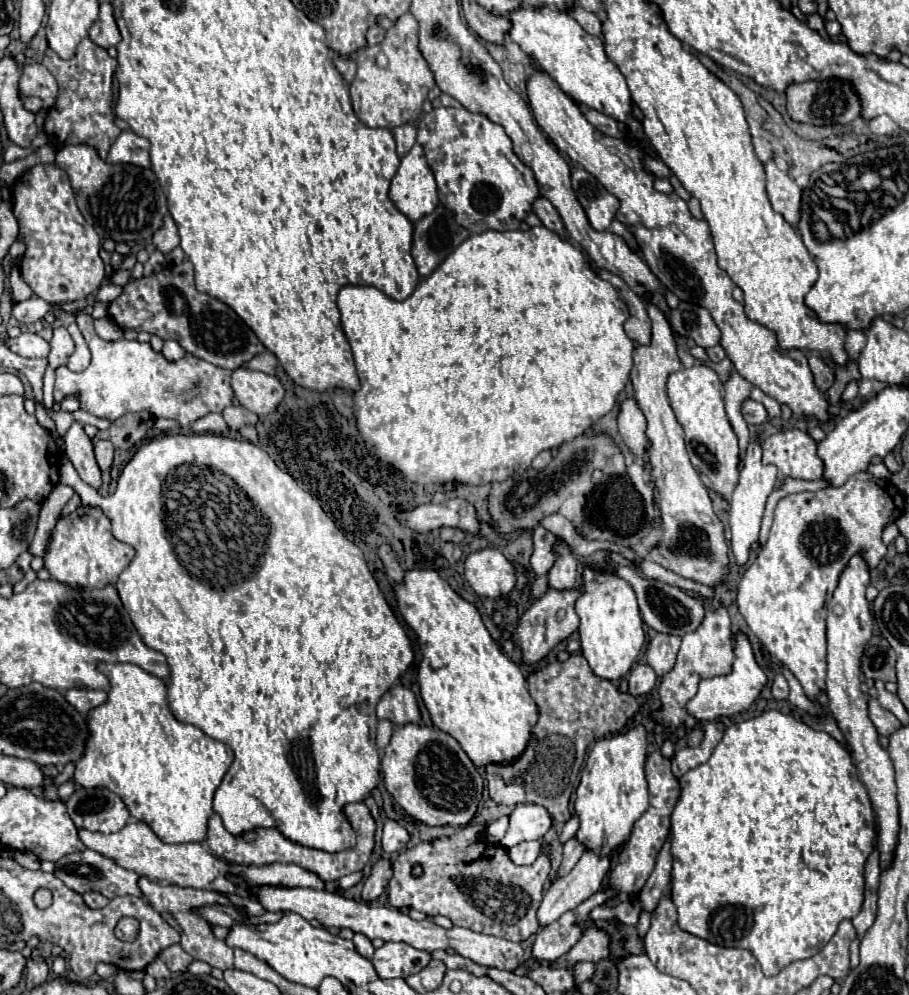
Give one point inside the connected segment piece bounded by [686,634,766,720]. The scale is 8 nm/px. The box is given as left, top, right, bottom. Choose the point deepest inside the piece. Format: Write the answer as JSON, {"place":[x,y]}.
{"place":[724,695]}

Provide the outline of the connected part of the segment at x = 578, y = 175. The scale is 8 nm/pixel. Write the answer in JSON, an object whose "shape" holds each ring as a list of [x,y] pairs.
{"shape":[[[584,168],[572,170],[572,188],[590,220],[590,226],[594,230],[608,230],[618,210],[618,198],[606,192],[606,188]]]}

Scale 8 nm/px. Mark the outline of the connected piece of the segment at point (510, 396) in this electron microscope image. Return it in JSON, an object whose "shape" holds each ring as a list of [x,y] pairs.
{"shape":[[[546,226],[506,232],[486,230],[482,234],[472,234],[428,278],[424,278],[416,292],[404,302],[388,298],[374,286],[348,284],[338,292],[338,308],[360,376],[360,390],[354,394],[356,426],[366,444],[374,448],[380,458],[398,468],[408,480],[420,484],[458,480],[466,486],[480,486],[488,482],[502,482],[510,476],[520,476],[542,450],[552,450],[572,442],[616,406],[618,396],[628,382],[632,354],[636,348],[636,342],[624,332],[624,322],[630,318],[630,312],[618,298],[616,288],[592,270],[592,264],[580,248],[574,248],[568,240]]]}

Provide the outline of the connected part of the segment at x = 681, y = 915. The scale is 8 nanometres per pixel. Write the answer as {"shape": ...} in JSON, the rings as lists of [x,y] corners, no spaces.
{"shape":[[[766,710],[758,718],[726,728],[724,738],[714,748],[710,760],[686,772],[680,778],[680,788],[682,794],[672,812],[672,900],[678,908],[678,924],[682,930],[718,946],[746,948],[756,956],[766,976],[776,976],[790,962],[806,960],[818,954],[836,934],[840,922],[854,918],[860,912],[864,902],[864,864],[874,850],[874,814],[870,806],[870,796],[858,776],[856,766],[852,764],[850,752],[830,734],[810,728],[790,714]]]}

